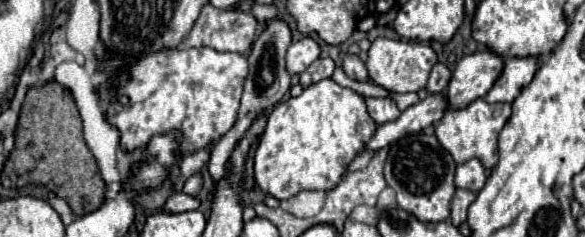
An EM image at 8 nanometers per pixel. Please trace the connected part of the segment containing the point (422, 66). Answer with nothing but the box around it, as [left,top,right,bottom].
[366,37,438,93]

